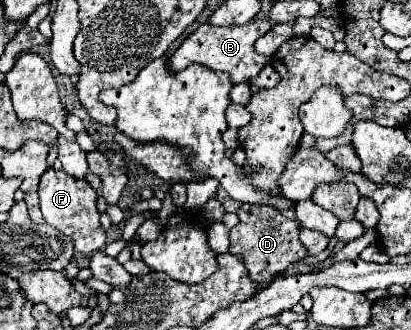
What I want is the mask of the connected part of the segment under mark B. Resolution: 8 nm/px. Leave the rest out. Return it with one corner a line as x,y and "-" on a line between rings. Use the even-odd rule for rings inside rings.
249,21
247,25
235,25
235,27
209,27
209,25
201,25
197,31
193,31
183,43
181,47
169,57
169,73
177,73
185,67
189,67
191,63
199,63
211,71
223,71
229,73
231,83
245,83
253,77
259,75
261,67
265,67
271,59
257,55
253,43
265,35
271,29
269,21

